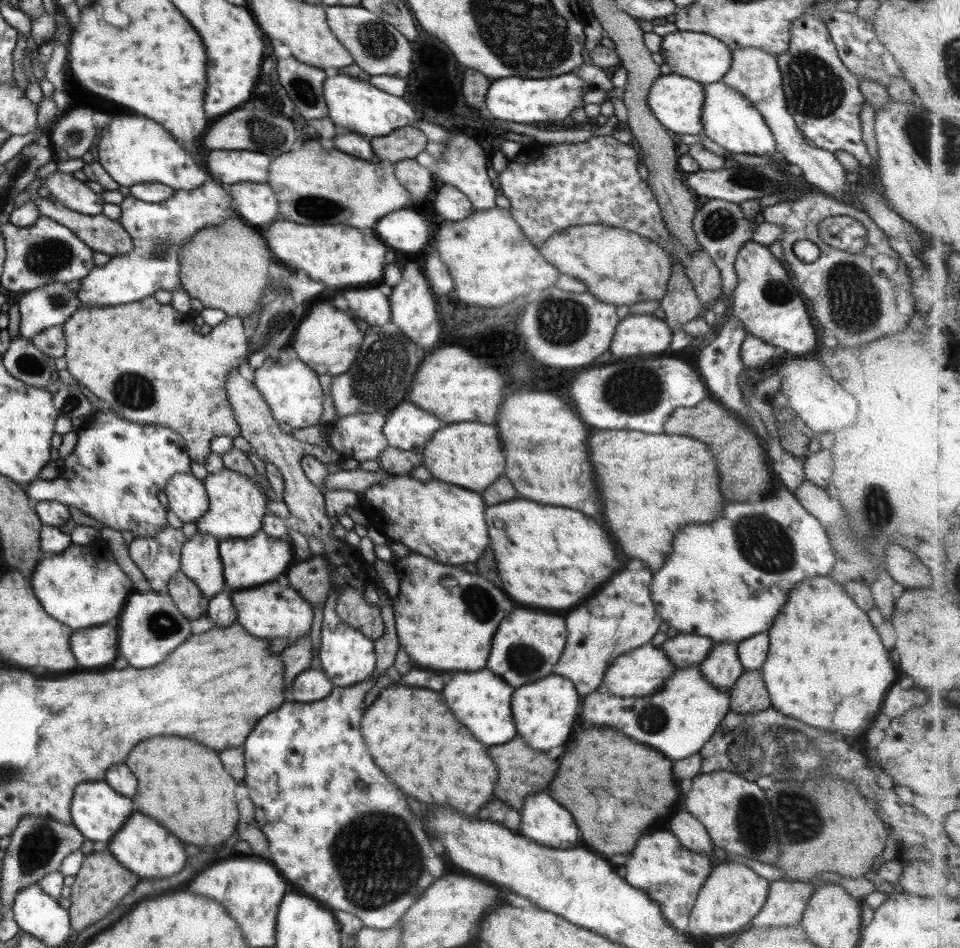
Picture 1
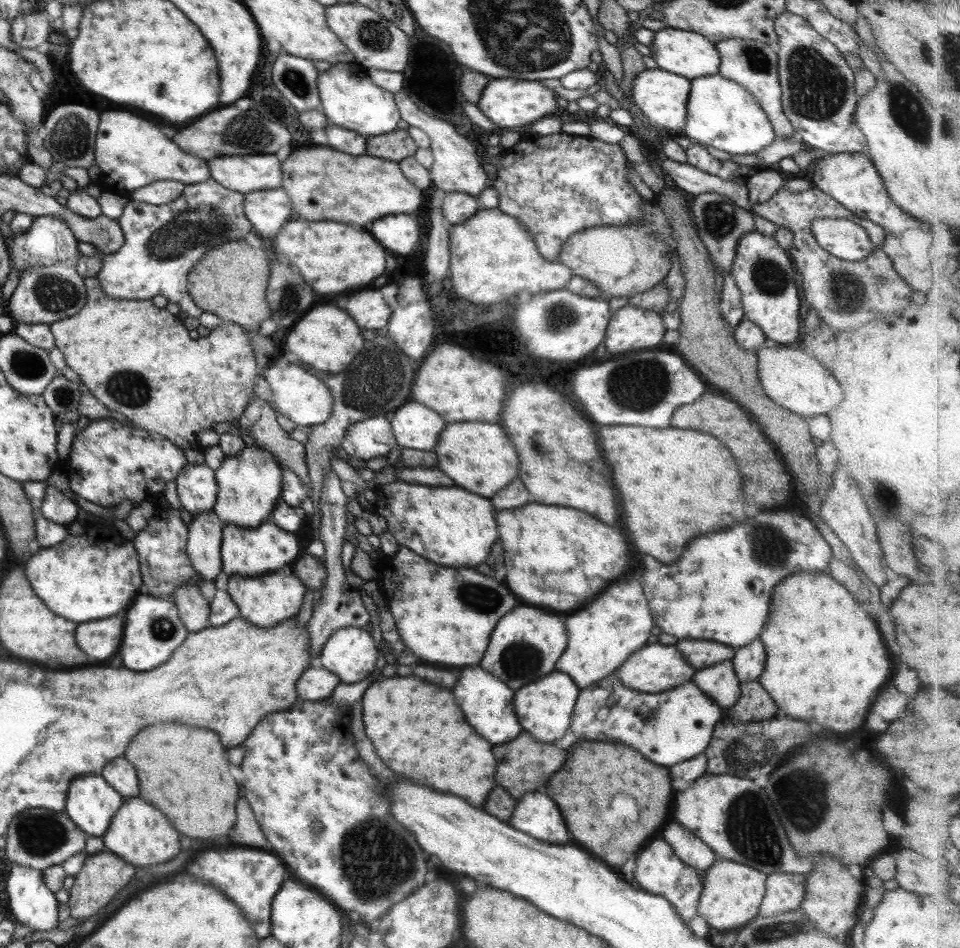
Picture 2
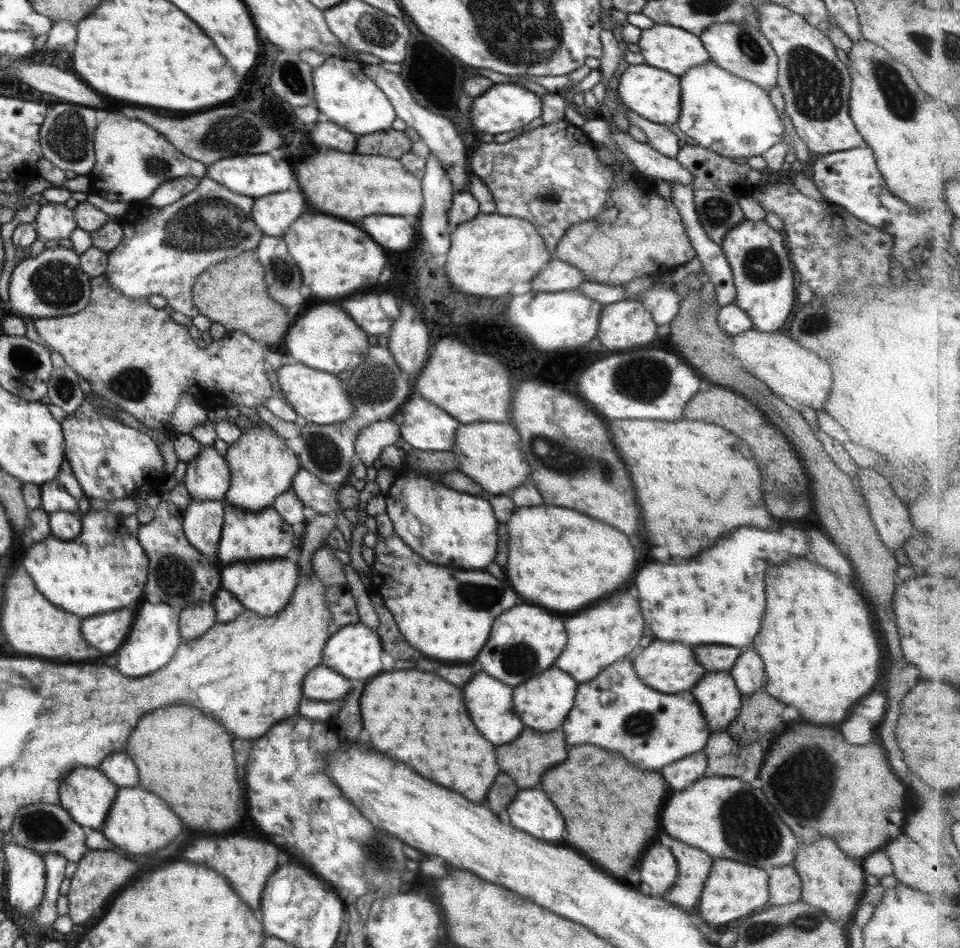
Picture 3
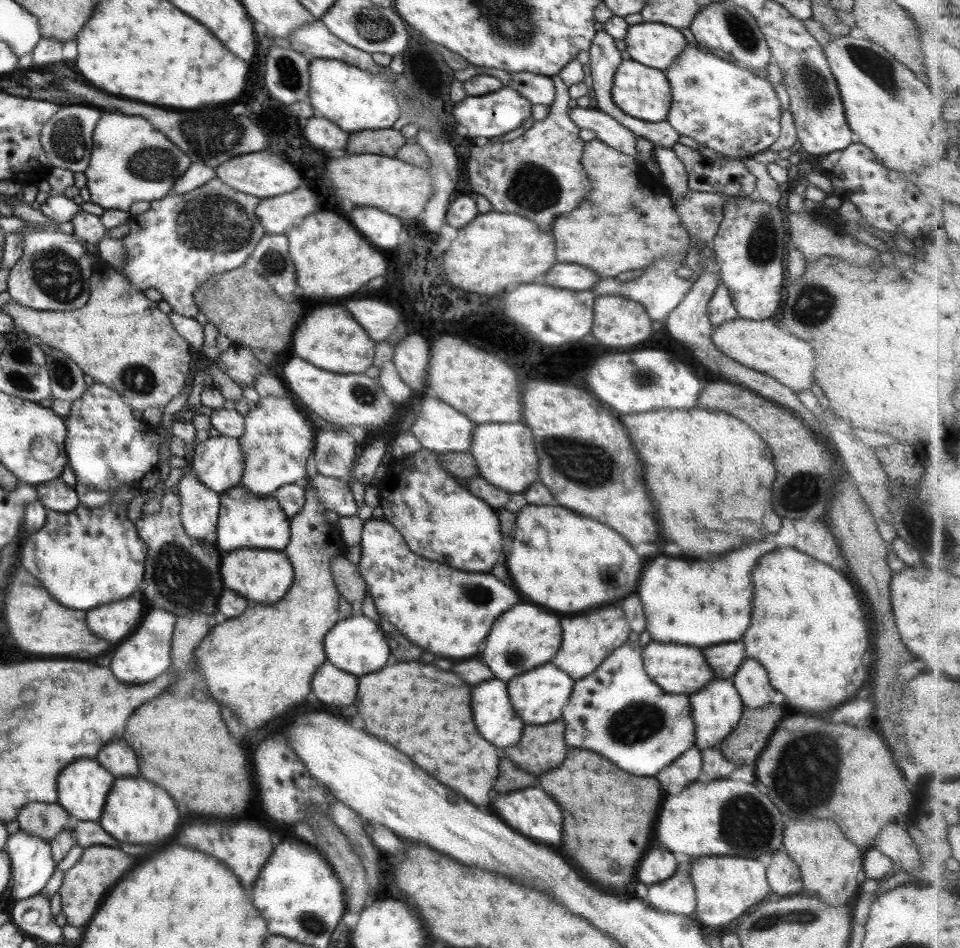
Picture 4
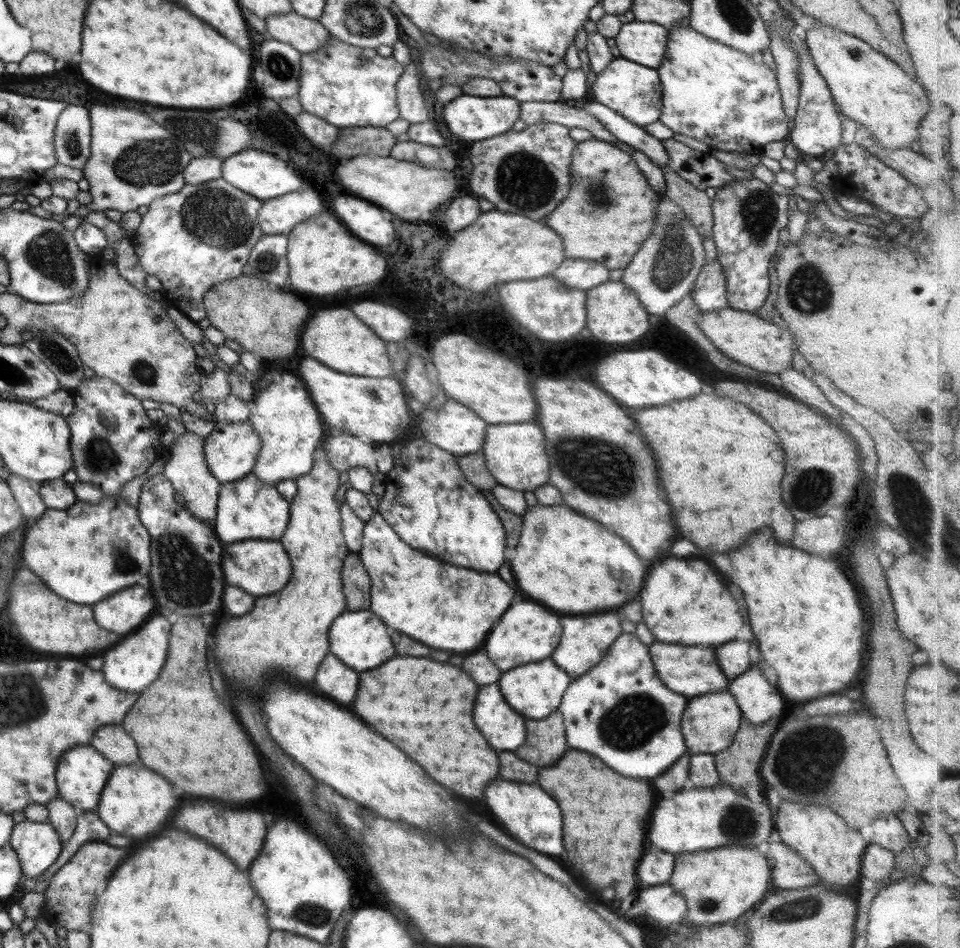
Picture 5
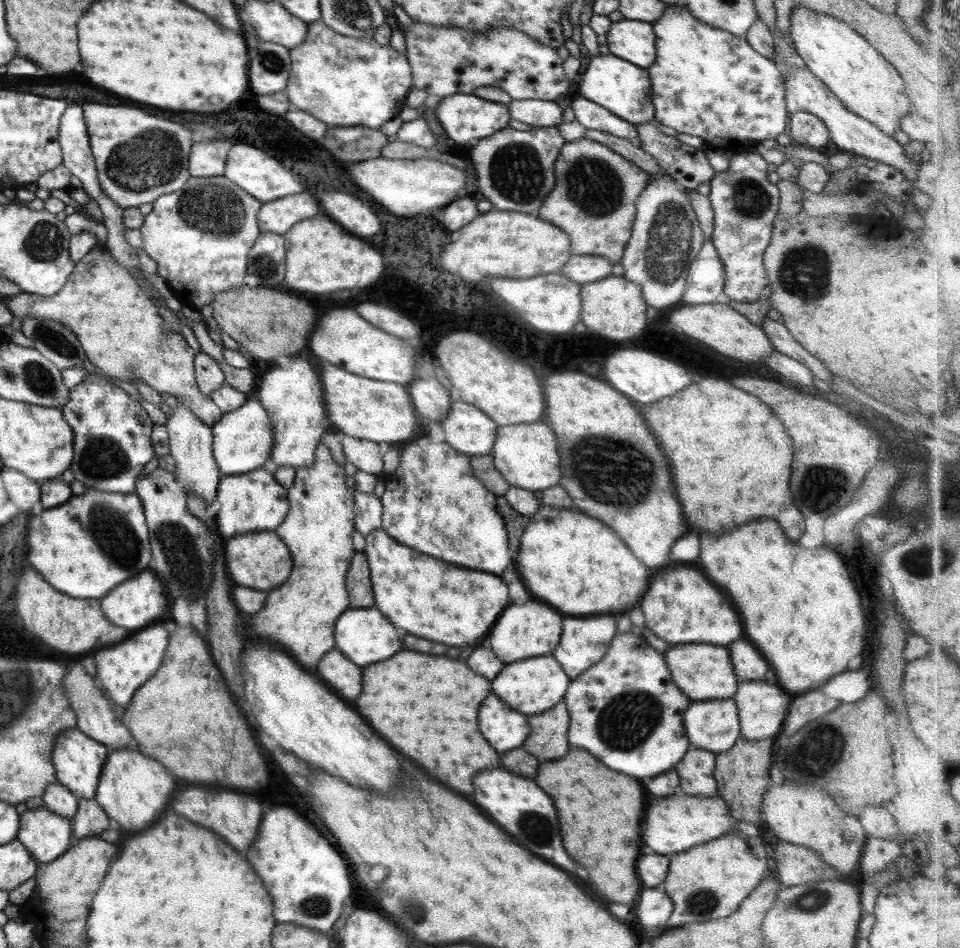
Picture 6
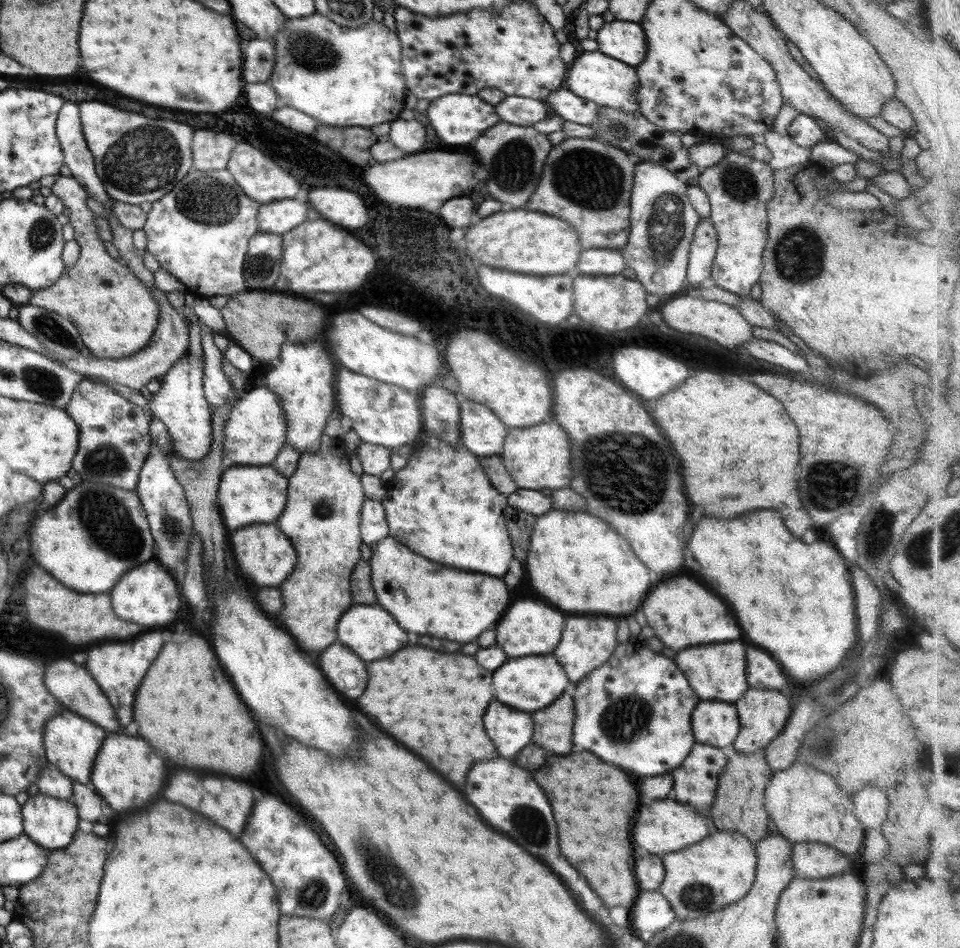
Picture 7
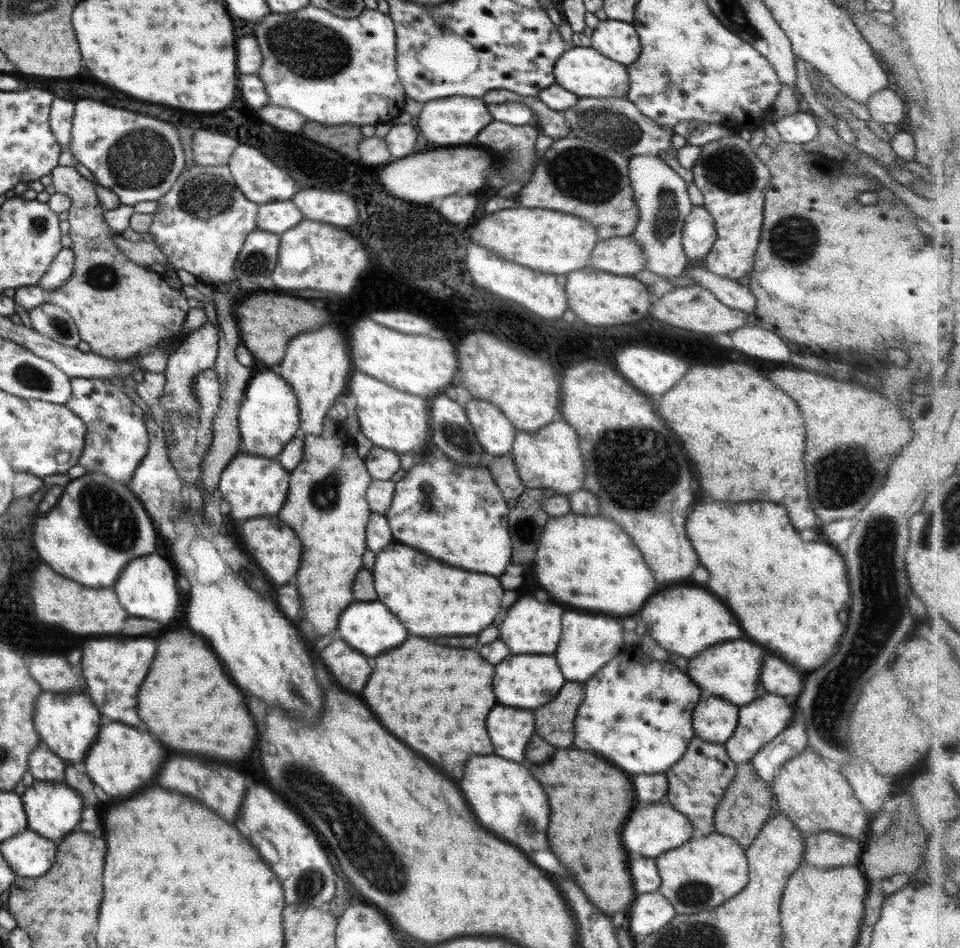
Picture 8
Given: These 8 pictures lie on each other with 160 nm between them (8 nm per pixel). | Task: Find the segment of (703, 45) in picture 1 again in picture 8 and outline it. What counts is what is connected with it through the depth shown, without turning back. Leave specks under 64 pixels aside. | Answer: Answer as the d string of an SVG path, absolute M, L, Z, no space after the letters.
M606 19L591 34L590 48L611 61L626 67L640 54L640 43L631 25Z

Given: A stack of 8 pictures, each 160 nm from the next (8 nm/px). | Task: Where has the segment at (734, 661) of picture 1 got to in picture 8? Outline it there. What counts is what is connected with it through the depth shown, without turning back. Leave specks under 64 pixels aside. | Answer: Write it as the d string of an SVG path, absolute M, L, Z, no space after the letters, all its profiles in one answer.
M707 695L691 711L692 731L711 744L722 745L734 733L738 707L720 698Z

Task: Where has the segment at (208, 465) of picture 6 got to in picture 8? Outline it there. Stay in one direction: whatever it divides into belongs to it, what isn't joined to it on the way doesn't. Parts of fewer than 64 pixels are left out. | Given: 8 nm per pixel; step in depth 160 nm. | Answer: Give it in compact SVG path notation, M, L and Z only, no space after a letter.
M209 321L201 323L192 333L180 339L178 348L166 360L164 389L158 403L165 411L177 411L188 417L196 411L196 400L192 396L192 380L200 370L211 369L218 349L218 329Z

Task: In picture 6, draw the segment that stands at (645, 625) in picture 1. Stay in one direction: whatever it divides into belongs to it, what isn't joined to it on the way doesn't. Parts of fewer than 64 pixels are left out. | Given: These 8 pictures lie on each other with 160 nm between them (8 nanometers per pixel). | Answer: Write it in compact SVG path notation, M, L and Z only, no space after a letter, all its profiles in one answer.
M597 616L597 618L565 618L560 632L559 646L552 650L551 656L561 665L563 672L574 679L584 670L603 658L609 643L616 635L615 616Z

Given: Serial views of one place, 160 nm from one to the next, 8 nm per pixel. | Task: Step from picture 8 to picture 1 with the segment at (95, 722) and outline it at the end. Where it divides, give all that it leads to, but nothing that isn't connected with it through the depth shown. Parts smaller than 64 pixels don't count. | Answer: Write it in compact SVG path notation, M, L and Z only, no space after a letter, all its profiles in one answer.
M104 781L80 782L72 790L70 797L70 817L72 825L84 836L103 848L116 830L126 821L131 812L131 802L127 797L114 792Z

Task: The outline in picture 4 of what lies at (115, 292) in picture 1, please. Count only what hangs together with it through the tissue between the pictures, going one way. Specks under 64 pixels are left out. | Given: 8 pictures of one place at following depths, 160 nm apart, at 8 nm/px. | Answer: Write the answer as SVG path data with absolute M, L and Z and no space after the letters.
M217 177L185 194L169 192L163 198L151 201L145 212L131 216L129 234L121 238L126 250L126 263L119 273L141 292L155 288L172 312L193 319L198 312L193 298L195 290L214 274L223 274L243 265L265 234L254 213L259 201L257 197L233 190Z

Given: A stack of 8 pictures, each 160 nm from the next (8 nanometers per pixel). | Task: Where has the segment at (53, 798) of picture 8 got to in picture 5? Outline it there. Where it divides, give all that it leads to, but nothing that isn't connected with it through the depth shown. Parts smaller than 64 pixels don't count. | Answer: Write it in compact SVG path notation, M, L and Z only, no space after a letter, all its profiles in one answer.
M27 819L15 824L14 832L11 833L10 843L15 850L26 878L39 876L49 868L58 857L62 849L62 842L55 832L54 826L47 821L31 822Z

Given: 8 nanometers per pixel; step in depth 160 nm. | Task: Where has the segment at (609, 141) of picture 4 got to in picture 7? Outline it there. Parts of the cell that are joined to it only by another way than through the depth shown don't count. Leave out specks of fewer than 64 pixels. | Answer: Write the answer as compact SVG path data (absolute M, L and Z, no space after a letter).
M505 97L494 111L501 122L515 126L532 126L551 115L544 101L523 97Z

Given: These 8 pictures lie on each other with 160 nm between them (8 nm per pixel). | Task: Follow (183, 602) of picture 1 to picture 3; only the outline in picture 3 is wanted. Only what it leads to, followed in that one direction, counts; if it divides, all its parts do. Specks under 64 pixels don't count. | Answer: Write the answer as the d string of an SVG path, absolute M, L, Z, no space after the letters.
M196 602L179 610L178 633L180 640L192 641L200 638L216 623L216 612L209 602Z

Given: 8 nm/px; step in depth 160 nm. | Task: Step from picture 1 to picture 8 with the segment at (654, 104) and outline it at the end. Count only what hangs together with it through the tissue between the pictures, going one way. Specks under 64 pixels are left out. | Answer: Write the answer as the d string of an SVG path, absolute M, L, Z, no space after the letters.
M571 46L559 56L553 67L554 84L575 97L624 97L629 90L628 74L621 64L603 57L593 48Z

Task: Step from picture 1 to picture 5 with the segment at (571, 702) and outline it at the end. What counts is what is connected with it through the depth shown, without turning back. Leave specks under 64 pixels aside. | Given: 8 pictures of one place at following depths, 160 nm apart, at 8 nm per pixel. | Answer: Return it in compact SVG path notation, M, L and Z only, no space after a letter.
M550 658L543 659L525 666L515 666L501 674L499 678L499 690L505 698L505 702L523 718L539 720L545 718L558 708L562 694L567 685L572 681L568 674L557 666Z

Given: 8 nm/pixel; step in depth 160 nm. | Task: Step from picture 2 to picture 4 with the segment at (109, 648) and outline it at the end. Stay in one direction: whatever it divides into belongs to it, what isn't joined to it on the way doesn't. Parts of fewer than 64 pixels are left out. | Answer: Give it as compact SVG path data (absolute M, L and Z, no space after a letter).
M139 595L87 610L89 630L107 642L119 642L139 625L147 605Z

